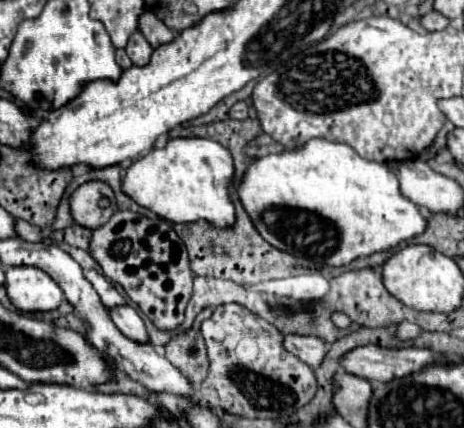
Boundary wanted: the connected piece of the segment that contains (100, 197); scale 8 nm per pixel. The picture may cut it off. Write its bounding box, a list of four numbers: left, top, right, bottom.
[69,181,117,229]

